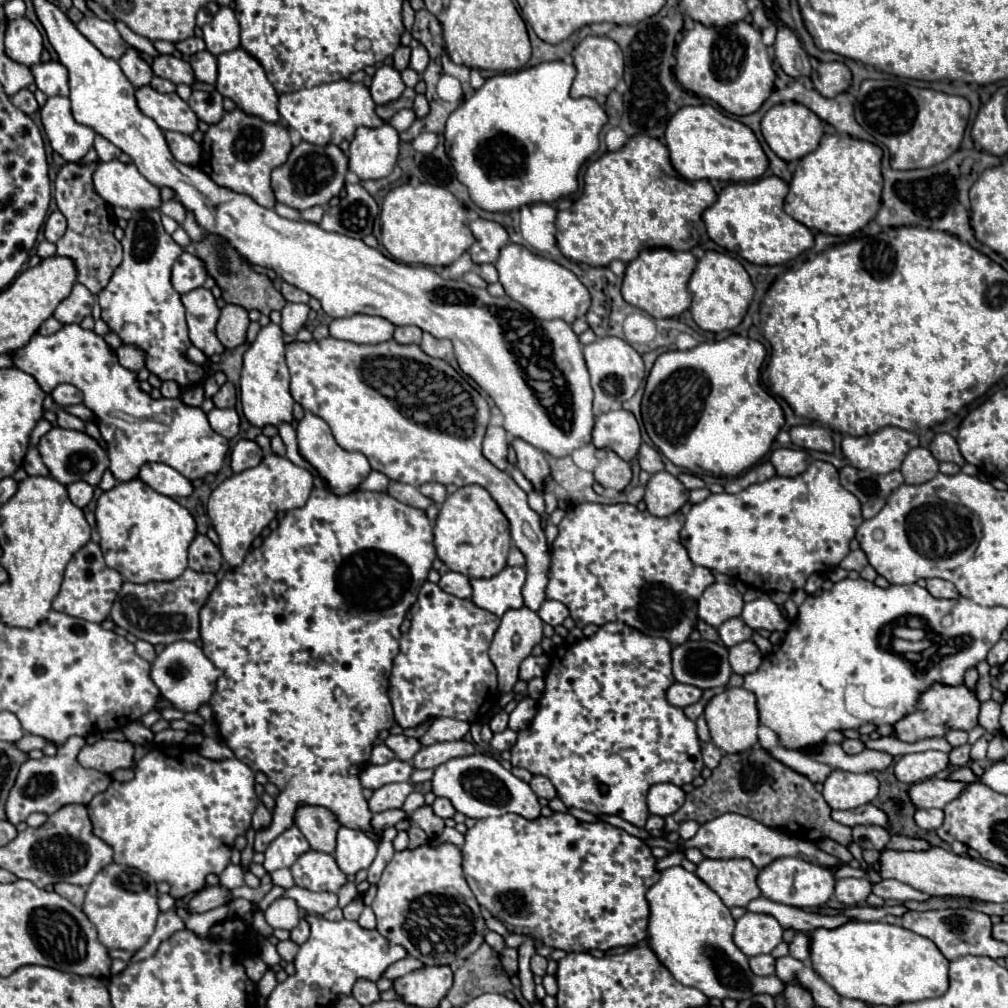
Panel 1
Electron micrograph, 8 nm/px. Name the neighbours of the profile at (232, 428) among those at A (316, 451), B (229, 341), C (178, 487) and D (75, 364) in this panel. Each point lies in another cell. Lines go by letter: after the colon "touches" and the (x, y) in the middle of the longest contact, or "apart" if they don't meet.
A: apart
B: apart
C: apart
D: touches (215, 430)

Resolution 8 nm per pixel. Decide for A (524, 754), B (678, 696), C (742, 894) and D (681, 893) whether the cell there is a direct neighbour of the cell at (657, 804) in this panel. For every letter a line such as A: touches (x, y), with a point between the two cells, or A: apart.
A: touches (655, 784)
B: apart
C: apart
D: apart

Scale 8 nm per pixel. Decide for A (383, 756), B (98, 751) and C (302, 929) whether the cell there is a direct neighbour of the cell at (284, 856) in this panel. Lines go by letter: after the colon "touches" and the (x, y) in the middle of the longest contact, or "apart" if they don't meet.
A: apart
B: apart
C: apart

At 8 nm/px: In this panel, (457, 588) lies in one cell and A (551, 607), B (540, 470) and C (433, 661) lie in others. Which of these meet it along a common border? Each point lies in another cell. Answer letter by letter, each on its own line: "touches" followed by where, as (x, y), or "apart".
A: apart
B: apart
C: touches (452, 594)

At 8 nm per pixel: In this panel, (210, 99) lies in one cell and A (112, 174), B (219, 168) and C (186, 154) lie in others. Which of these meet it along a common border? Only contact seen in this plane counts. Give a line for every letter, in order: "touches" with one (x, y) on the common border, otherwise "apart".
A: apart
B: touches (218, 121)
C: apart

